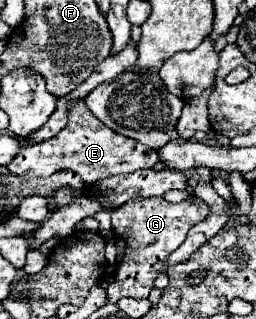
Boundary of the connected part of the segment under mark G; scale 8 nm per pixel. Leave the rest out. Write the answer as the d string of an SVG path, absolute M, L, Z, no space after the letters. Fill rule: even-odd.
M163 197L133 199L111 211L117 243L117 281L107 287L109 303L117 303L123 297L147 299L153 289L153 281L165 271L167 257L185 241L187 231L209 213L207 203L199 197L191 197L183 203L169 203Z

